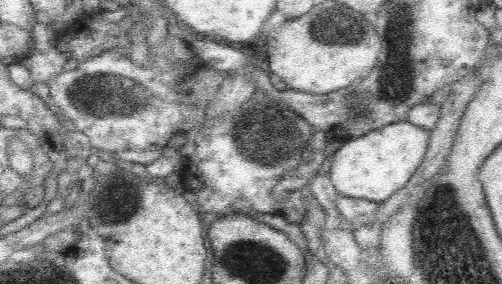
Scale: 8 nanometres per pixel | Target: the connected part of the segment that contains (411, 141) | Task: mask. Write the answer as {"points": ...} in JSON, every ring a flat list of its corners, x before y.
{"points":[[407,120,398,121,345,141,333,154,327,171,339,196,382,203,412,177,424,158,428,141,429,132]]}

